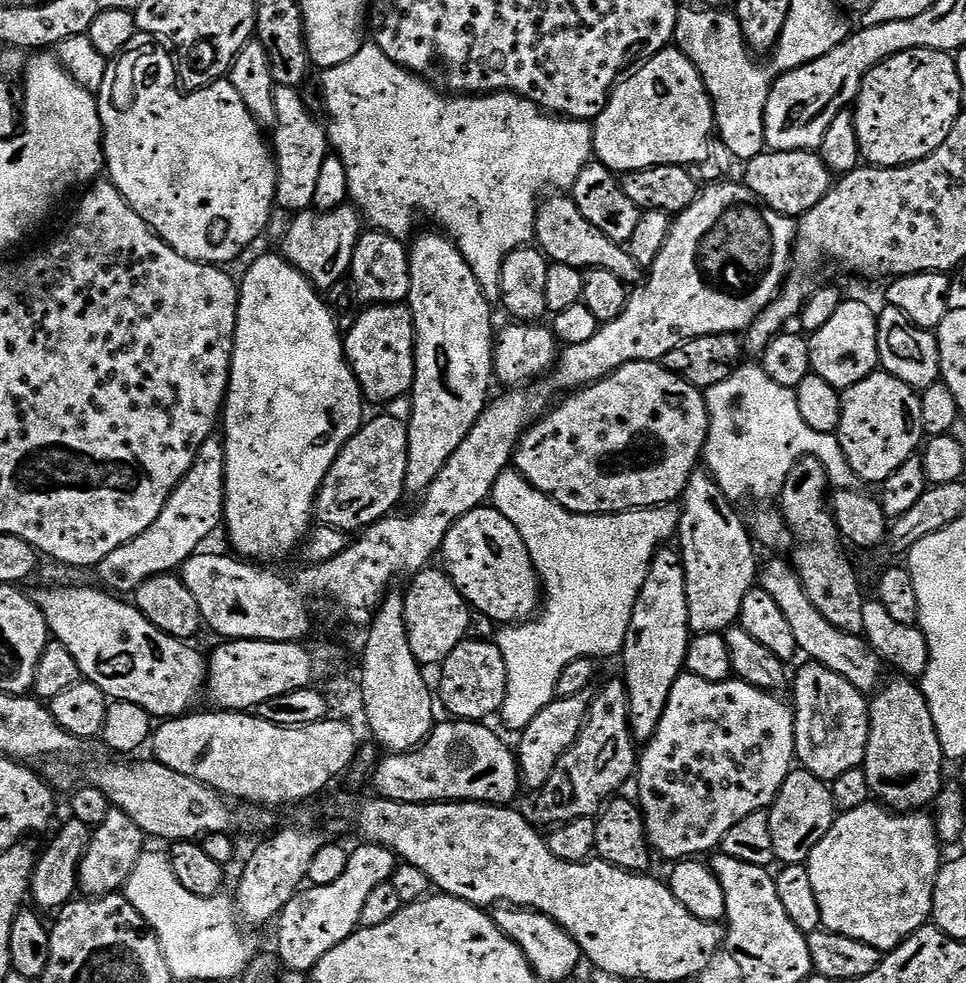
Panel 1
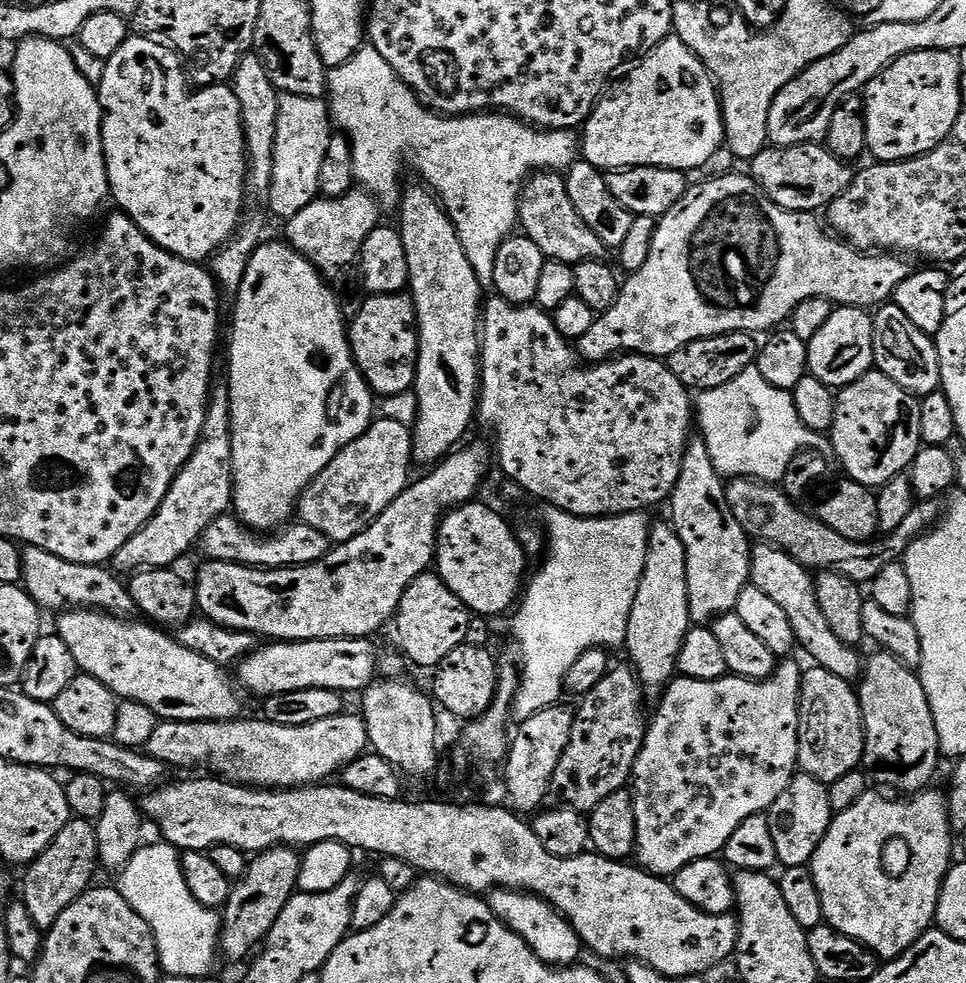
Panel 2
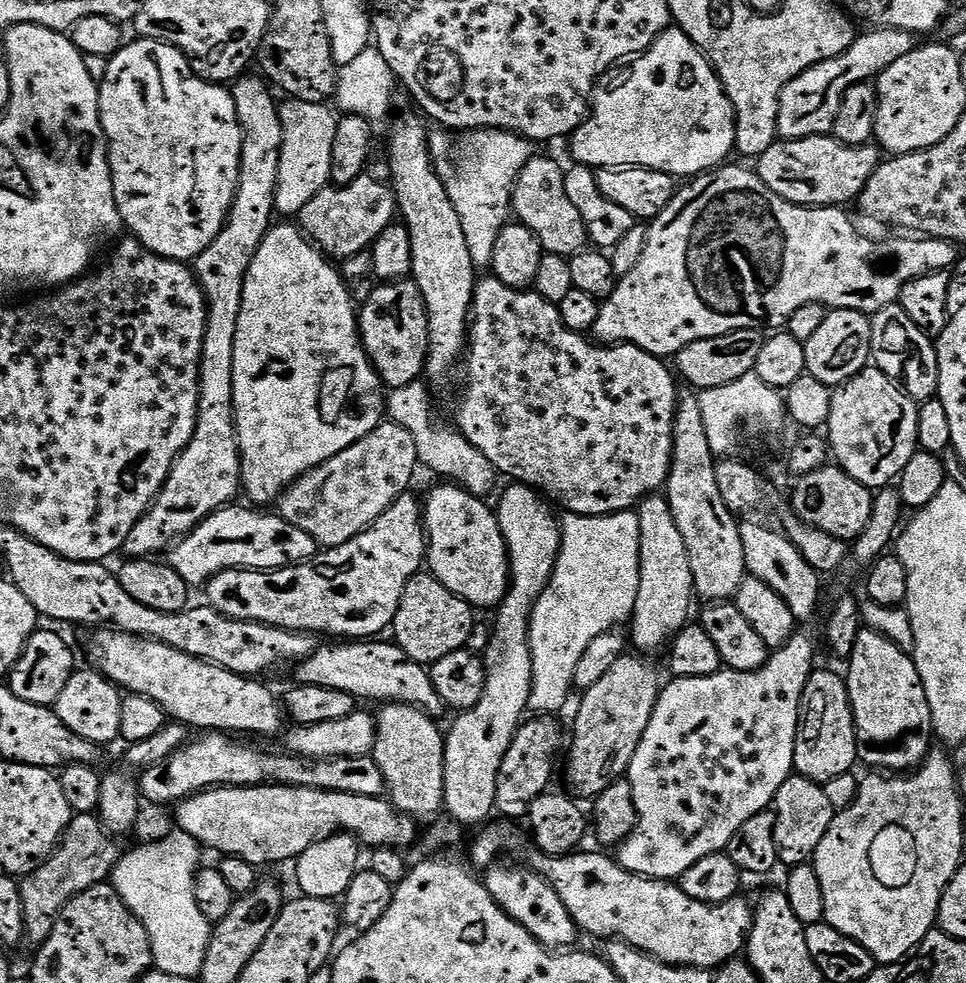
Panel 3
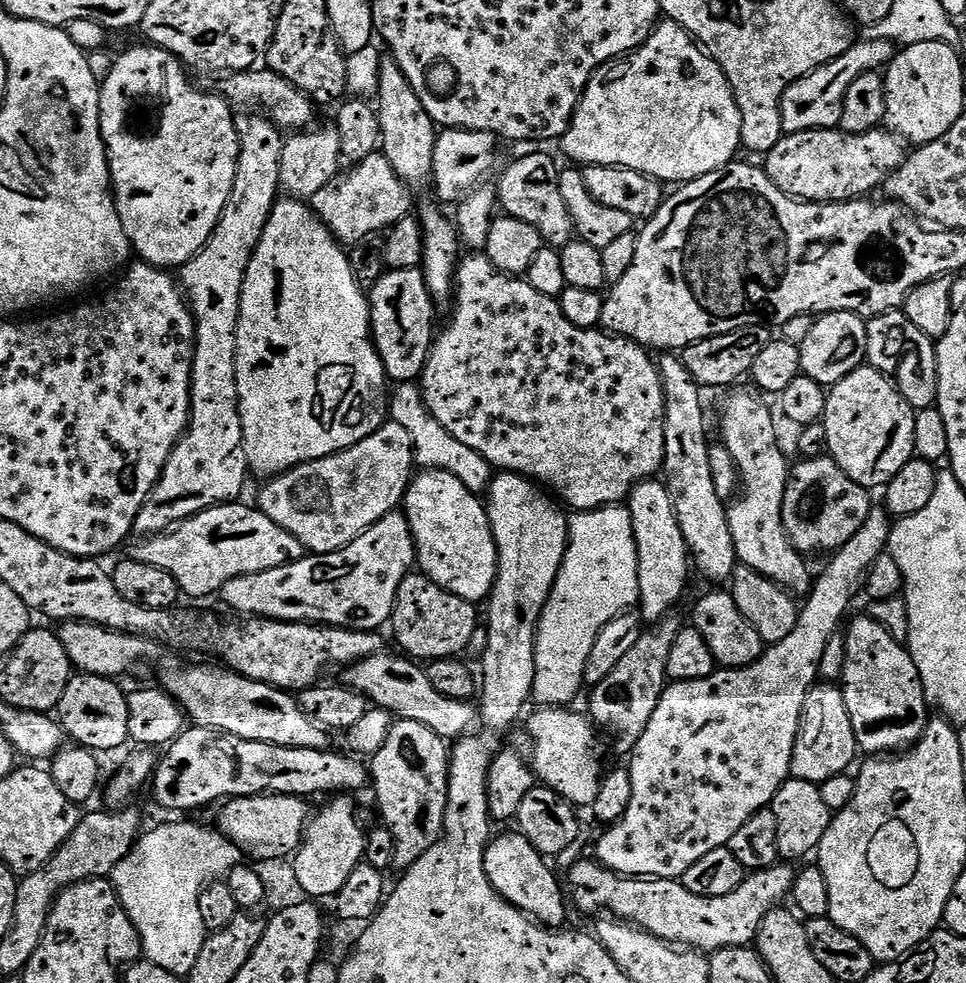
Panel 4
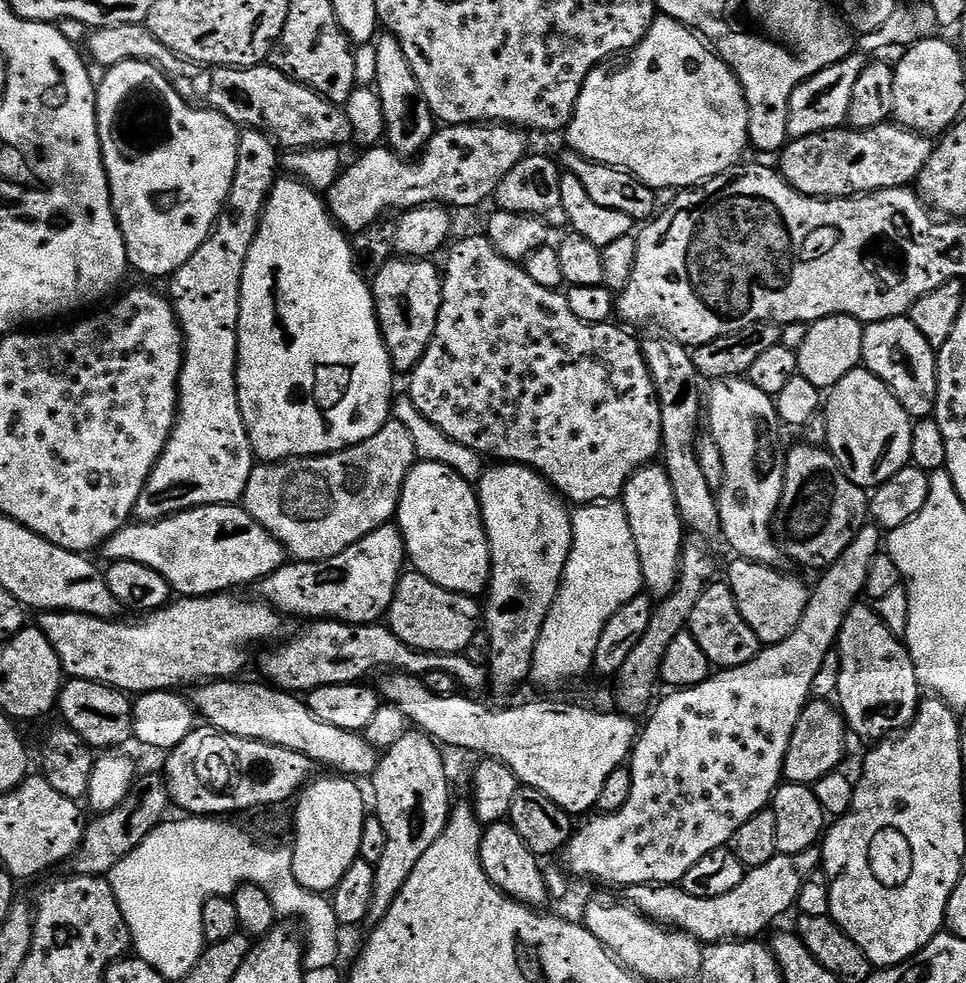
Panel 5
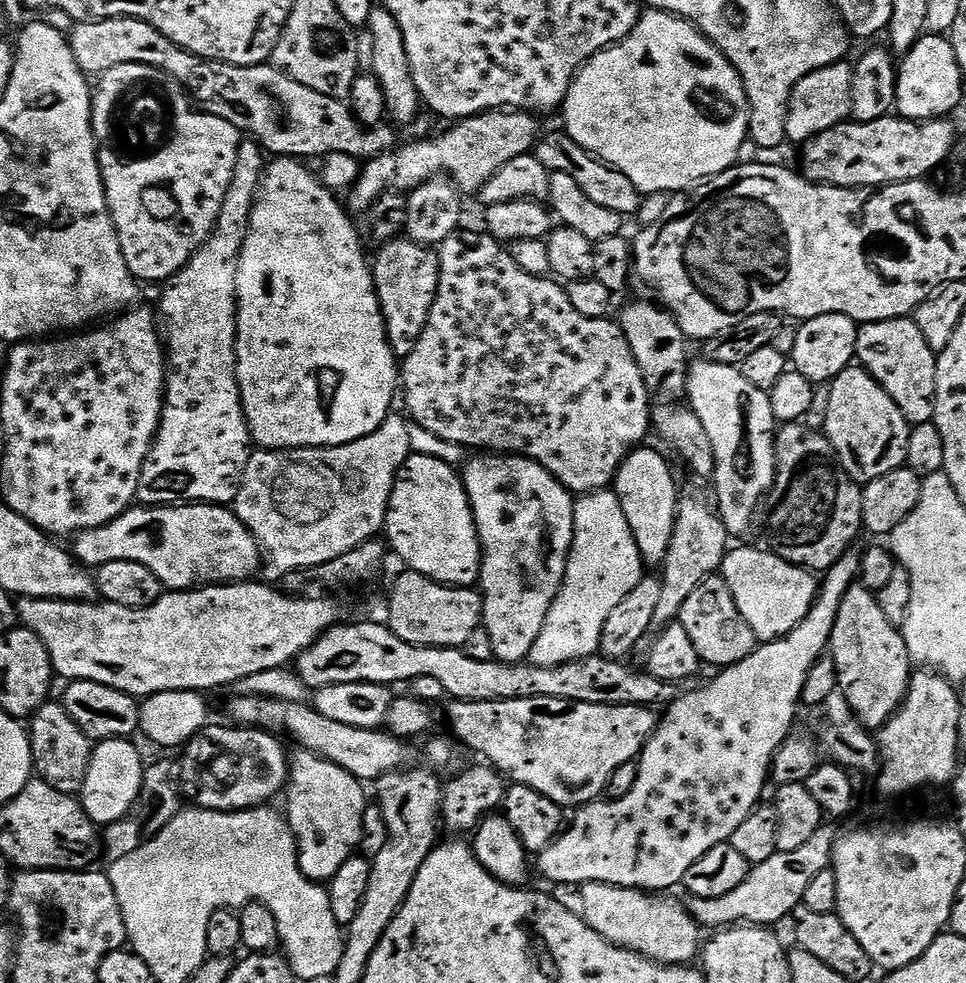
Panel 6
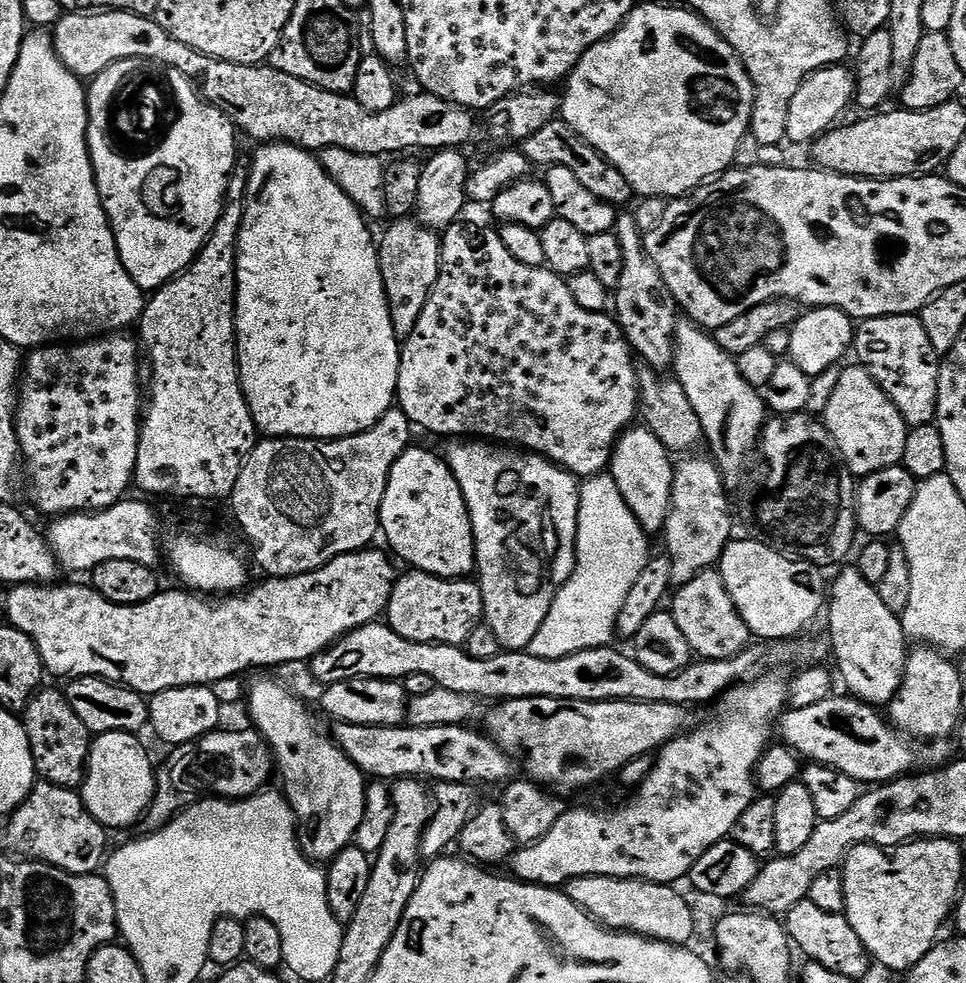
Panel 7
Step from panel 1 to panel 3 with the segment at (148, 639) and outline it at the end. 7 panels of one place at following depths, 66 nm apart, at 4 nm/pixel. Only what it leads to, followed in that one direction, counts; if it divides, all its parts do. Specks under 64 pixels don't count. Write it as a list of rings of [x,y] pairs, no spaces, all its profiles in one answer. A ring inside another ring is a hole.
[[[107,626],[101,627],[99,630],[93,631],[96,632],[88,640],[88,656],[92,659],[91,667],[102,673],[107,680],[112,681],[113,684],[119,686],[125,693],[135,694],[137,696],[145,696],[150,698],[156,703],[156,705],[164,711],[165,717],[171,718],[173,721],[179,722],[189,729],[195,730],[195,728],[204,728],[200,730],[207,730],[208,732],[219,732],[221,734],[240,734],[236,732],[257,732],[260,736],[272,736],[280,728],[280,720],[282,721],[282,704],[278,699],[278,696],[275,696],[266,685],[260,684],[259,679],[249,678],[246,676],[239,676],[234,674],[230,670],[226,670],[222,666],[214,666],[210,662],[205,660],[199,660],[194,658],[190,654],[182,654],[182,650],[174,650],[170,646],[166,646],[162,642],[157,640],[147,640],[144,636],[132,636],[128,632],[121,632],[117,629],[110,628]]]

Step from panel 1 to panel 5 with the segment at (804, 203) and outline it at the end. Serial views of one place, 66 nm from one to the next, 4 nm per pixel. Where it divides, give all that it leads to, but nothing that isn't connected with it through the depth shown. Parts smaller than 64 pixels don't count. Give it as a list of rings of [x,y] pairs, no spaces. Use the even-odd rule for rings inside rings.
[[[885,122],[865,128],[853,130],[847,126],[831,128],[818,134],[797,136],[789,139],[779,153],[778,171],[794,190],[807,196],[821,198],[839,198],[841,196],[862,196],[869,192],[881,192],[883,188],[903,188],[911,185],[926,166],[934,147],[927,135],[902,128],[895,122]]]

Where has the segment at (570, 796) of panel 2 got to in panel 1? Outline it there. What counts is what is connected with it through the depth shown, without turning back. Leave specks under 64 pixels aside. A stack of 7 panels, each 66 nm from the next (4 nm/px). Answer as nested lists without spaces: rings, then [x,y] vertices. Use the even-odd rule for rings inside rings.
[[[616,678],[598,688],[595,689],[596,696],[594,692],[591,697],[584,725],[574,746],[570,746],[570,750],[566,750],[566,754],[558,758],[554,766],[554,774],[550,774],[546,786],[540,788],[533,797],[534,806],[532,812],[530,811],[530,818],[539,827],[553,828],[578,818],[595,817],[603,808],[605,801],[619,793],[623,789],[620,787],[627,780],[629,783],[633,779],[638,767],[638,744],[633,740],[632,731],[628,725],[628,687],[625,686],[623,679]]]

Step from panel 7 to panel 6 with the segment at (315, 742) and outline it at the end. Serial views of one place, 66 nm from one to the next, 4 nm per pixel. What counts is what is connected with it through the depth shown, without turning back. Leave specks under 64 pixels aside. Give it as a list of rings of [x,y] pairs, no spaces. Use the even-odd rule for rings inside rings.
[[[303,750],[293,751],[290,756],[290,767],[288,770],[288,782],[286,785],[286,797],[288,796],[288,812],[286,819],[292,834],[296,838],[296,861],[300,863],[302,874],[306,878],[317,882],[327,882],[338,874],[342,862],[350,858],[360,847],[360,840],[364,837],[364,800],[365,785],[354,778],[342,766],[330,762],[326,757],[317,752],[306,752]]]

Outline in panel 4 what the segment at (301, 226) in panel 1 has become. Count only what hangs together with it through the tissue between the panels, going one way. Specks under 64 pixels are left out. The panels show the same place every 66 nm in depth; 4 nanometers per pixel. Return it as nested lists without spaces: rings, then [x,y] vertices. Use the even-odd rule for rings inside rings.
[[[377,154],[366,158],[362,163],[349,167],[336,175],[333,180],[322,190],[317,192],[310,199],[310,207],[315,212],[323,224],[332,231],[332,237],[341,245],[353,246],[363,244],[375,232],[383,233],[392,227],[398,221],[405,219],[409,215],[408,212],[412,208],[412,196],[409,185],[398,178],[398,174],[394,174],[394,170],[390,166],[390,162],[382,154]]]

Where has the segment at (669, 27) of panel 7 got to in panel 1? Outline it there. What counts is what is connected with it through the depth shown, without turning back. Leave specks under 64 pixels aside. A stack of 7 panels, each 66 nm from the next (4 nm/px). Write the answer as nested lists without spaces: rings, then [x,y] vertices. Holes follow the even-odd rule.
[[[669,46],[643,61],[613,88],[608,104],[594,121],[592,150],[599,163],[617,174],[657,168],[663,164],[693,166],[692,164],[700,164],[707,158],[708,139],[711,136],[713,139],[715,122],[710,94],[702,82],[702,74],[698,74],[694,62],[690,62],[684,52],[675,46]]]

